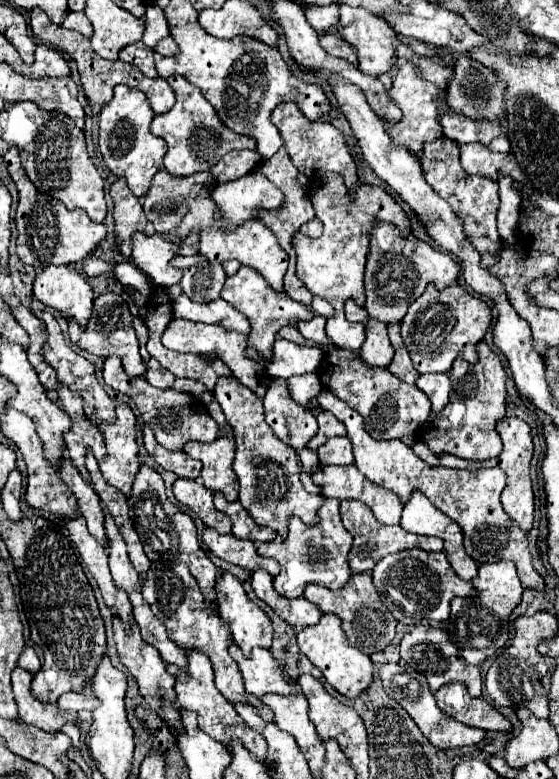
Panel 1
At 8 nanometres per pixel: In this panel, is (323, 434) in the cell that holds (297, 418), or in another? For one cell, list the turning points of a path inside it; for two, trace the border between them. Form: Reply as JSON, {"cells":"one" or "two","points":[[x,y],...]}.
{"cells":"two","points":[[316,415],[316,419],[318,422],[318,432],[315,434],[314,438],[310,439],[310,442],[307,444],[306,449],[317,451]]}

